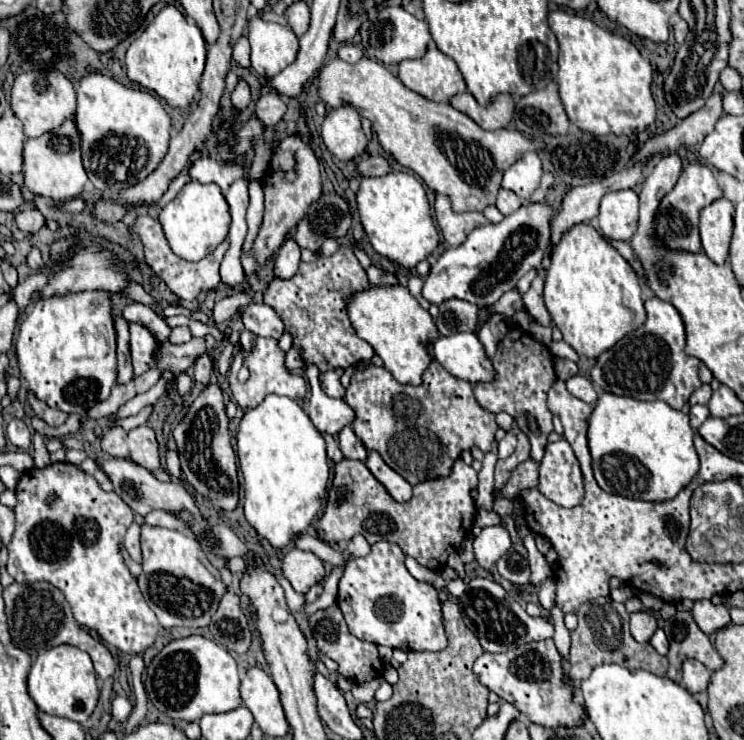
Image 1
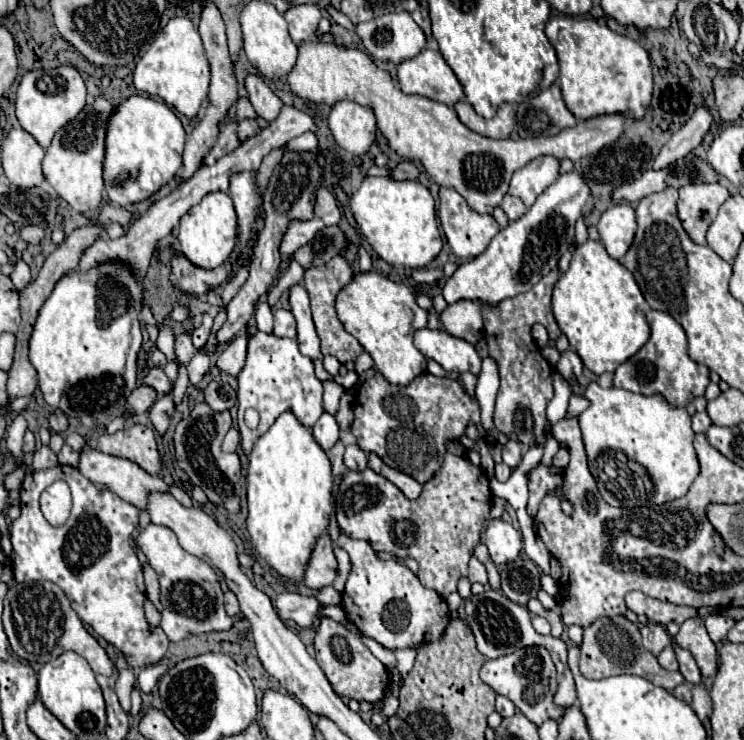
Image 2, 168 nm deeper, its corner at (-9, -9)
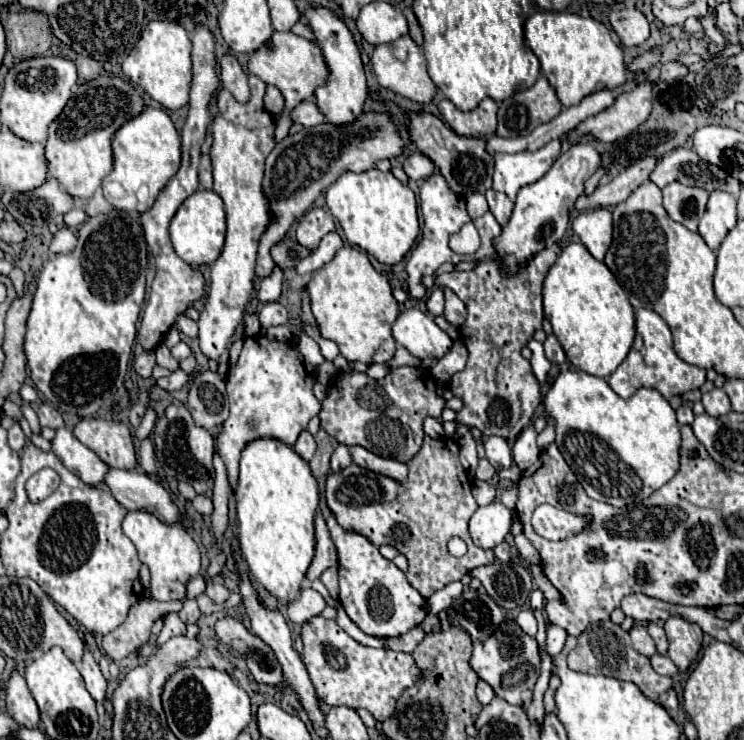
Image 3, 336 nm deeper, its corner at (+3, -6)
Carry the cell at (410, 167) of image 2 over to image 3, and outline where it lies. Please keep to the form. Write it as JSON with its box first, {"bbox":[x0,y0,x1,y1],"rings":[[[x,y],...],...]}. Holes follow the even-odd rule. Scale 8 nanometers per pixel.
{"bbox":[404,152,436,180],"rings":[[[416,152],[416,154],[410,154],[404,160],[404,172],[412,180],[424,180],[424,178],[428,178],[428,176],[432,176],[436,172],[436,166],[434,166],[434,162],[428,156]]]}

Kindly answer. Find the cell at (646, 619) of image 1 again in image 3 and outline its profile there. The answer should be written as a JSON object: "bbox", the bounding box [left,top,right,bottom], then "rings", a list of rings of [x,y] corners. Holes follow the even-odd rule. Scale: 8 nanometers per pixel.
{"bbox":[630,624,657,658],"rings":[[[640,624],[632,626],[630,638],[632,638],[632,646],[634,646],[640,654],[650,658],[657,652],[656,646],[654,646],[654,640],[648,636],[648,632],[646,632],[644,626],[640,626]]]}

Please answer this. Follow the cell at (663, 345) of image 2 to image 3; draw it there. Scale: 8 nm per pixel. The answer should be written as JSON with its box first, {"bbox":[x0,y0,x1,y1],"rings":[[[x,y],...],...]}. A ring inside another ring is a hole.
{"bbox":[606,308,706,400],"rings":[[[638,308],[634,344],[628,356],[624,358],[624,362],[616,368],[616,372],[606,382],[620,398],[630,398],[640,388],[654,388],[670,400],[676,394],[684,394],[688,390],[700,388],[706,382],[706,370],[680,360],[672,348],[672,334],[666,322],[654,310]]]}

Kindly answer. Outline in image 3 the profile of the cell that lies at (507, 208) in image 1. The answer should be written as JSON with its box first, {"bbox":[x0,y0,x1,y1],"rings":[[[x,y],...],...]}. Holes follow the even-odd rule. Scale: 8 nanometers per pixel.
{"bbox":[484,190,514,226],"rings":[[[488,190],[484,196],[486,196],[488,206],[490,206],[490,212],[498,220],[498,224],[500,226],[506,226],[508,220],[510,220],[510,216],[512,216],[514,202],[504,192],[496,192],[496,190]]]}

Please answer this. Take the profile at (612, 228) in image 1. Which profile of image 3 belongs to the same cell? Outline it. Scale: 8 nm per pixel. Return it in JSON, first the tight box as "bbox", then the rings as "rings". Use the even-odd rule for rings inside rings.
{"bbox":[572,208,612,260],"rings":[[[606,208],[582,212],[572,222],[574,234],[588,248],[596,260],[604,260],[604,254],[612,242],[612,214]]]}

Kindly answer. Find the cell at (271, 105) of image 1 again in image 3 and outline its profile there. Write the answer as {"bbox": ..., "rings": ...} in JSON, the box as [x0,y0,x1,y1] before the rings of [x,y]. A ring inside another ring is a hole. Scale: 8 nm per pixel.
{"bbox":[220,54,248,102],"rings":[[[224,54],[220,60],[220,82],[238,102],[248,100],[248,76],[244,74],[238,60],[230,54]]]}

